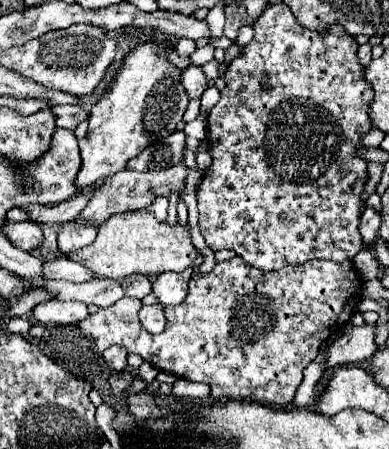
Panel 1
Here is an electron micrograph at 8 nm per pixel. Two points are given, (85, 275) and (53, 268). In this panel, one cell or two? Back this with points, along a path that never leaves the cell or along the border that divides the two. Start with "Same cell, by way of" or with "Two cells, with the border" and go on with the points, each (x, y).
Same cell, by way of (69, 269)

